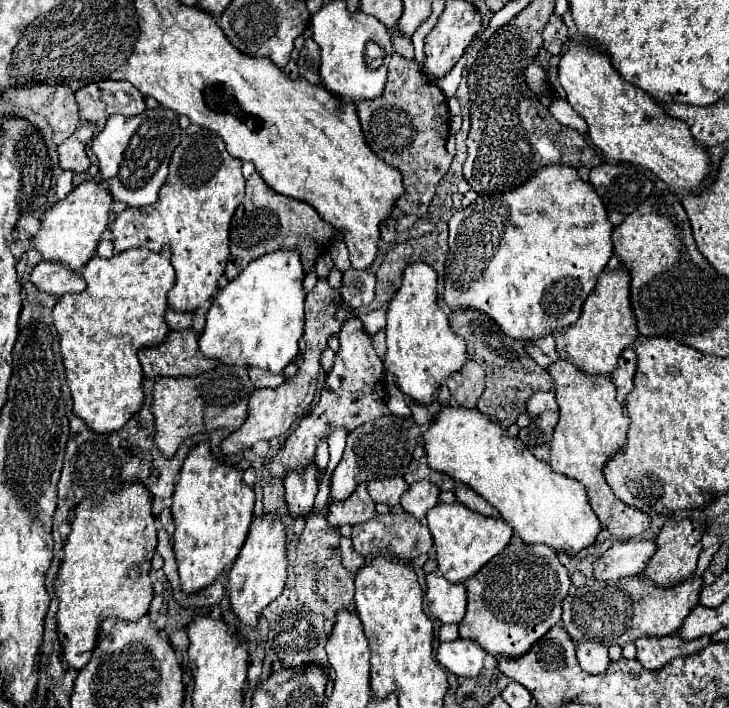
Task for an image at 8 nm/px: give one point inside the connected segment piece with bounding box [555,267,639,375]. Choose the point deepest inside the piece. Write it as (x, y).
(607, 325)

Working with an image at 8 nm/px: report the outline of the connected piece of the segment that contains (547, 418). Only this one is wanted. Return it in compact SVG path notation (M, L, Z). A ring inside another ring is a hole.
M545 411L545 413L533 417L531 423L521 429L519 439L527 445L527 449L537 459L547 461L549 453L551 453L551 439L553 439L555 425L557 425L557 413Z

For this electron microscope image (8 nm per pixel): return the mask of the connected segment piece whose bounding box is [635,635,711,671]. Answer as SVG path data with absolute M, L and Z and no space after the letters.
M667 635L667 637L641 637L635 641L637 645L637 661L645 669L661 669L663 665L671 663L675 657L687 657L695 655L701 649L705 649L711 643L711 637L701 637L699 641L683 641L679 635Z

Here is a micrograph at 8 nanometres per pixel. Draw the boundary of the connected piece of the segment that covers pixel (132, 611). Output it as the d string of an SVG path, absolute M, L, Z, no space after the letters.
M127 485L103 499L83 499L75 507L65 557L55 577L59 611L55 617L61 655L69 669L83 669L97 643L99 623L107 617L137 621L149 609L153 587L149 579L157 545L151 497L143 485Z

